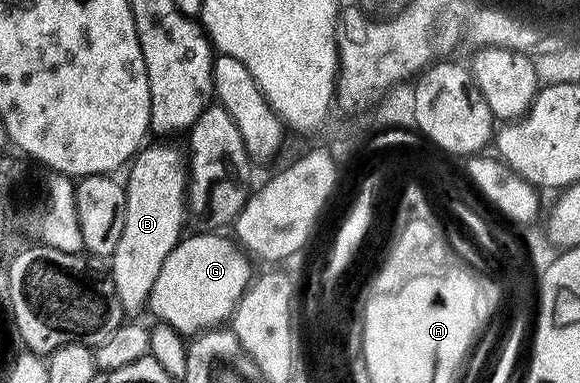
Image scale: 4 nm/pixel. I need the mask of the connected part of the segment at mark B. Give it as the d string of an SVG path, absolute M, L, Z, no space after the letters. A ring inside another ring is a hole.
M144 145L126 171L124 224L116 250L109 257L109 277L115 286L115 295L119 297L119 305L127 312L141 308L143 310L148 305L150 290L165 264L165 256L173 252L173 248L185 234L183 214L185 218L184 199L187 197L189 174L186 169L177 171L176 182L167 175L167 158L174 154L175 150L171 146ZM174 186L179 198L167 199Z

